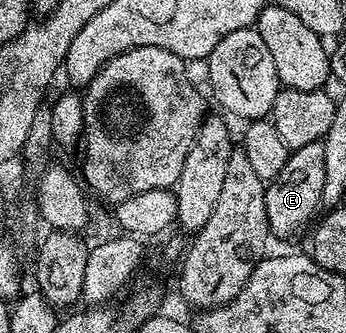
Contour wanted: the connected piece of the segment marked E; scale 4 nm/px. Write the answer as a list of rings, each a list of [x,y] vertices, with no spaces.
[[[324,141],[303,144],[303,148],[289,152],[287,164],[283,164],[279,176],[275,176],[265,187],[267,224],[269,233],[274,239],[289,238],[300,226],[308,227],[314,221],[313,216],[321,206],[323,180],[327,180]]]

